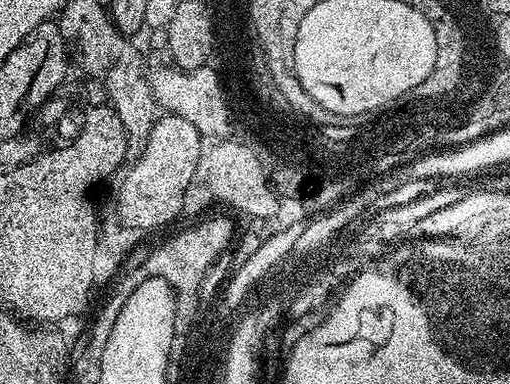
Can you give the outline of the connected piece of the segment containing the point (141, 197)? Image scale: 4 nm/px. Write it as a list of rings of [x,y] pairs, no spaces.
[[[159,116],[142,152],[133,158],[134,166],[121,174],[116,200],[121,204],[122,217],[131,225],[140,225],[147,230],[161,230],[169,221],[176,220],[186,201],[186,188],[193,183],[194,172],[197,169],[199,172],[204,157],[202,142],[203,135],[187,119]]]

